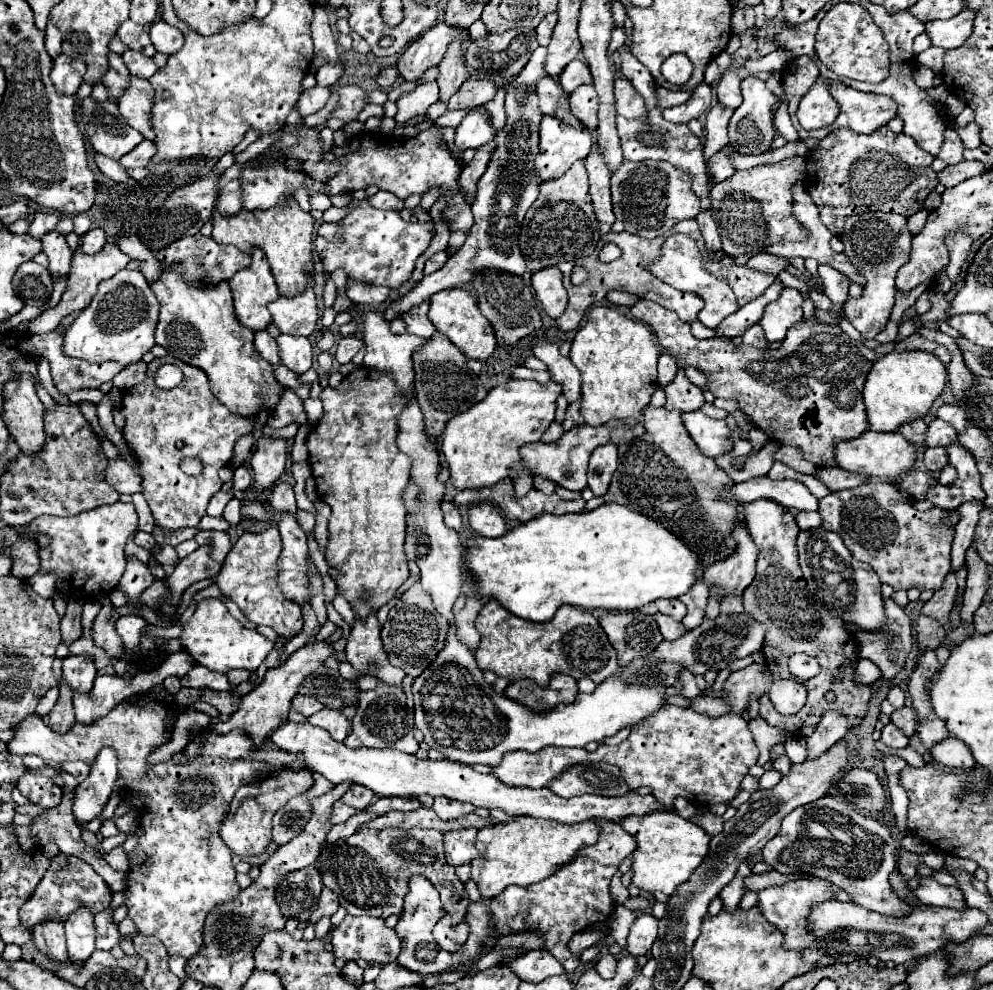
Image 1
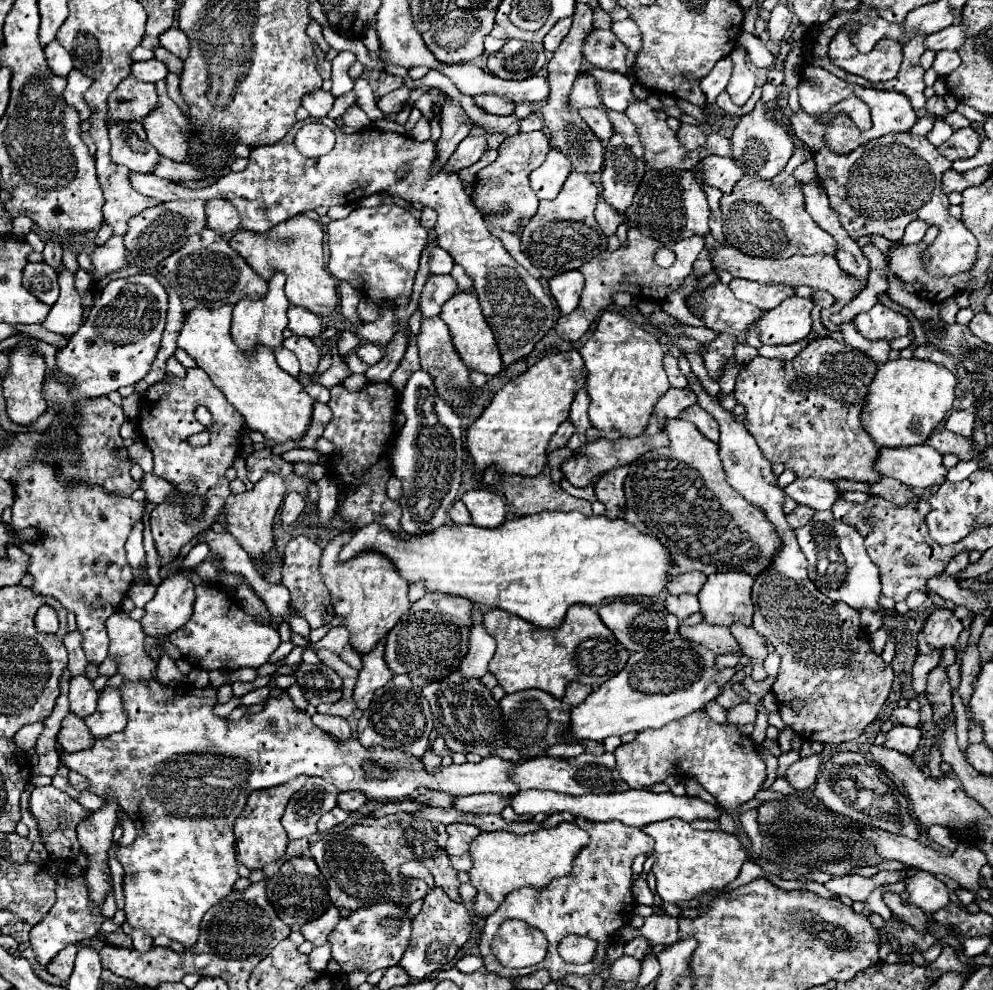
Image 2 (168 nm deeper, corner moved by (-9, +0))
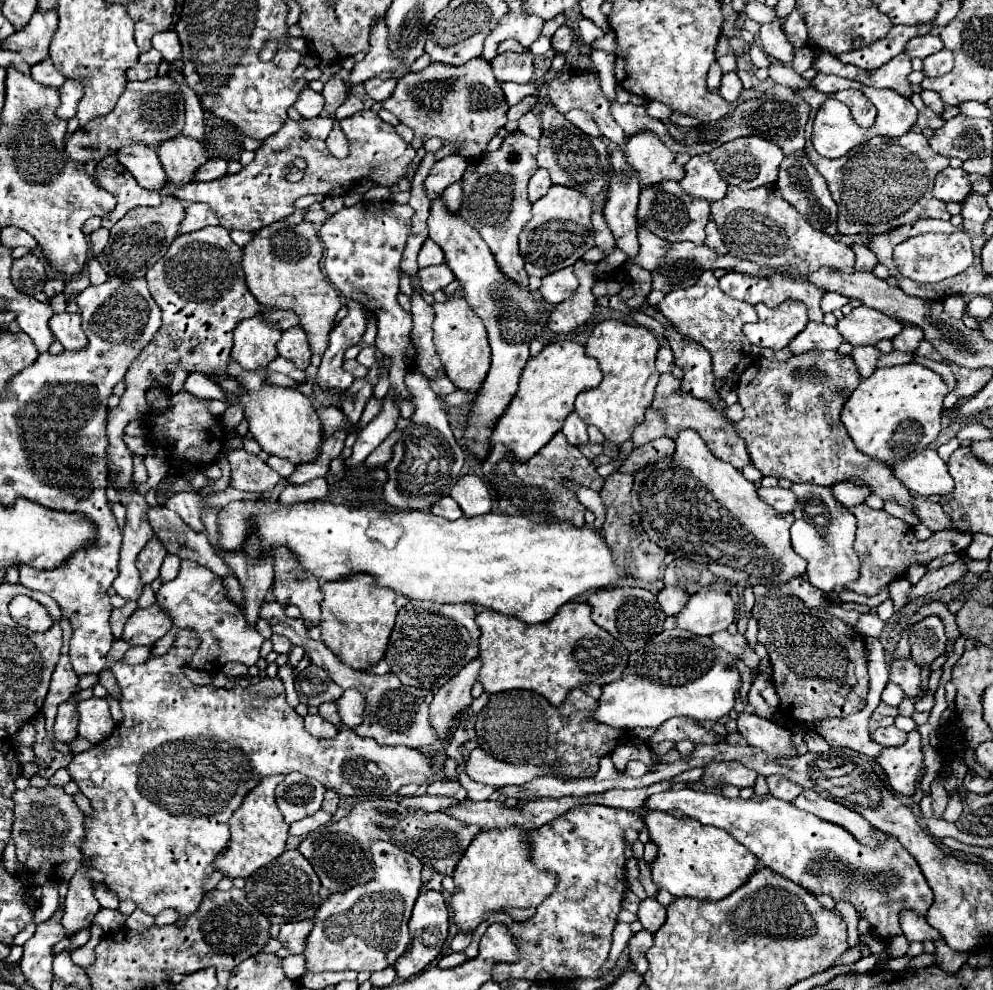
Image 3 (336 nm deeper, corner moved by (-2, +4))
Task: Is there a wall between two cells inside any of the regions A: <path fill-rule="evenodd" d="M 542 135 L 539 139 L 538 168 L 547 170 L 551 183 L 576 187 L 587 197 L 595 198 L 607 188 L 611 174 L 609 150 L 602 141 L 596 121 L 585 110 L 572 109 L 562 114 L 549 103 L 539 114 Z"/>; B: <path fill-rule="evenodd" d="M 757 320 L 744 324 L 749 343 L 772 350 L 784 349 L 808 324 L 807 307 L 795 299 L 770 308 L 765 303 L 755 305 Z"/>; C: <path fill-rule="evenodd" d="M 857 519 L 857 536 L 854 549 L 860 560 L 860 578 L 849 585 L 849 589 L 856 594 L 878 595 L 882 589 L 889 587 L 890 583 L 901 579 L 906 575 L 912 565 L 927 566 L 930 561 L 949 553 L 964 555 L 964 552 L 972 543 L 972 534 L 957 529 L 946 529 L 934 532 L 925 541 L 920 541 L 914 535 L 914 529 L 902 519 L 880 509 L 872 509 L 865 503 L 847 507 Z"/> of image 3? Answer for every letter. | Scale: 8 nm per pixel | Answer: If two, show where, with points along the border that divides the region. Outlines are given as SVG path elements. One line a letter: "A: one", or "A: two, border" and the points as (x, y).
A: two, border (565, 114), (564, 116), (569, 121), (586, 134), (599, 137)
B: one
C: one

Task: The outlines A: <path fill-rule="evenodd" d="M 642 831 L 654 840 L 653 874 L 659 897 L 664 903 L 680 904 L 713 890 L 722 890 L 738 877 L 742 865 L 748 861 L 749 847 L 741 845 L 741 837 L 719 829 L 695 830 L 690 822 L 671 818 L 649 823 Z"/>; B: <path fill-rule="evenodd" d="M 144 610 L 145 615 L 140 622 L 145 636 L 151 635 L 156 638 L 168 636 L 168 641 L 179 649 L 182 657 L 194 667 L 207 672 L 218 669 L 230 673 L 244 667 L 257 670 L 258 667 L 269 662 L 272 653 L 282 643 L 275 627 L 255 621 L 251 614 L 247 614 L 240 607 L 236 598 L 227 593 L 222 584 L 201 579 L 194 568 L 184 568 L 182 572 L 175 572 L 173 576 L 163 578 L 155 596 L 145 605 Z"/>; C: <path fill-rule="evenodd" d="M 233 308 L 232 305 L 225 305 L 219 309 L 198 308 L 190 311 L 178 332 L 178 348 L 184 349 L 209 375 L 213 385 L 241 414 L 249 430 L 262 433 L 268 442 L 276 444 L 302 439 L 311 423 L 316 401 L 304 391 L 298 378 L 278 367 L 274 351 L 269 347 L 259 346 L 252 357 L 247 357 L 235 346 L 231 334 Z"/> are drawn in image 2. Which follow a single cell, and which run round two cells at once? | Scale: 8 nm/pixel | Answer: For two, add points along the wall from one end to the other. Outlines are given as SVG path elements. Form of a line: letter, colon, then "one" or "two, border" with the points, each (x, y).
A: one
B: two, border (181, 573), (189, 578), (193, 587), (192, 613), (182, 626), (167, 635)
C: one

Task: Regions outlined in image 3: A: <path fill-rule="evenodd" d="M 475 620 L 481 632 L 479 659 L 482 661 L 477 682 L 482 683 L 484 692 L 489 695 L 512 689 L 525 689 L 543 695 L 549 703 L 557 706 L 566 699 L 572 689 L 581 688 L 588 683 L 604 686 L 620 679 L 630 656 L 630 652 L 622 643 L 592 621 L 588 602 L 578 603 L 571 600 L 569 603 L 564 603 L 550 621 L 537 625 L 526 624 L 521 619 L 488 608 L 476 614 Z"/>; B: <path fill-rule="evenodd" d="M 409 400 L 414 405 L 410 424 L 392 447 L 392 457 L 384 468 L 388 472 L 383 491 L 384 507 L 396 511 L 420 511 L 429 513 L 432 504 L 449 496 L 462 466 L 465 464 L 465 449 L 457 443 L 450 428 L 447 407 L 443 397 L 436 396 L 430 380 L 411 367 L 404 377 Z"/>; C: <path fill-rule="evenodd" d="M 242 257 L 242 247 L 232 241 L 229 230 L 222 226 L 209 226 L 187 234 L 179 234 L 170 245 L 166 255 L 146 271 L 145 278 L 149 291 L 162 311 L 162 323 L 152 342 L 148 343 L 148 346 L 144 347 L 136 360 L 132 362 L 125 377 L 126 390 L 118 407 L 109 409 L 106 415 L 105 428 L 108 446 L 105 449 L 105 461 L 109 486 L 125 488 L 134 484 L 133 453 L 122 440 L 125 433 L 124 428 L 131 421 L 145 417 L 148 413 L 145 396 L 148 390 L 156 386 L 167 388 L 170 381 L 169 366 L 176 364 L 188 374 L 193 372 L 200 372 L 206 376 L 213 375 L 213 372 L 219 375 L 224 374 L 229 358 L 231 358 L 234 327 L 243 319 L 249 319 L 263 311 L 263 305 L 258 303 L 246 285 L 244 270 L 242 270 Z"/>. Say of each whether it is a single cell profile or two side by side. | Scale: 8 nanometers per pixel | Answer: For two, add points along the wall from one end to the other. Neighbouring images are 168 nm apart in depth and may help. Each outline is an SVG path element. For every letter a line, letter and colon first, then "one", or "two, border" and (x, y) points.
A: one
B: one
C: one

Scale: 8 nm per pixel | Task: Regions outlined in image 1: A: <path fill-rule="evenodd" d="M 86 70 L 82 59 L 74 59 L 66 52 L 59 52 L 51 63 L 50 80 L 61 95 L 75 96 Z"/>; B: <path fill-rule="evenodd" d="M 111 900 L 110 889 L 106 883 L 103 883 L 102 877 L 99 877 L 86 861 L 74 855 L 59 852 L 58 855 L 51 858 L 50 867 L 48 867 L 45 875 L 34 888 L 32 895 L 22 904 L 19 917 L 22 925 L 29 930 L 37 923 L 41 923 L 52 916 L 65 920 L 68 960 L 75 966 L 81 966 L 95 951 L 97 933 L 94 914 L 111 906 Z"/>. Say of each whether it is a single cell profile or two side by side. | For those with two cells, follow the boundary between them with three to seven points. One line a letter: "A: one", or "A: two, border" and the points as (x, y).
A: one
B: two, border (93, 914), (82, 904), (75, 908), (65, 919)

